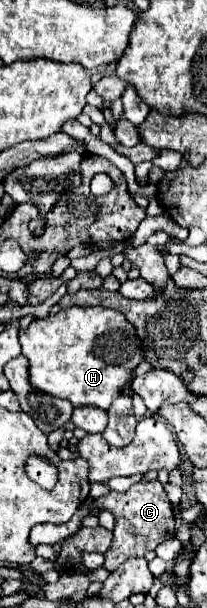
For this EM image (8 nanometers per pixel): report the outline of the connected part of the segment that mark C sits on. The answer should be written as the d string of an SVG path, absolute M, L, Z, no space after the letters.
M152 480L152 482L138 482L134 484L128 492L114 492L110 490L104 496L96 498L96 500L86 500L78 510L76 514L72 516L70 522L66 524L36 524L30 532L30 542L34 546L38 544L56 544L56 542L62 542L64 538L68 538L68 534L74 534L78 528L80 528L80 522L86 514L90 514L90 510L110 510L116 518L116 526L114 526L114 540L112 540L112 546L108 548L108 552L104 554L106 556L106 562L104 562L104 568L106 570L116 570L120 564L124 564L128 558L132 556L144 556L148 550L156 550L158 544L166 542L168 538L174 538L174 512L172 512L172 504L166 496L166 490L164 486L158 482L158 480Z

